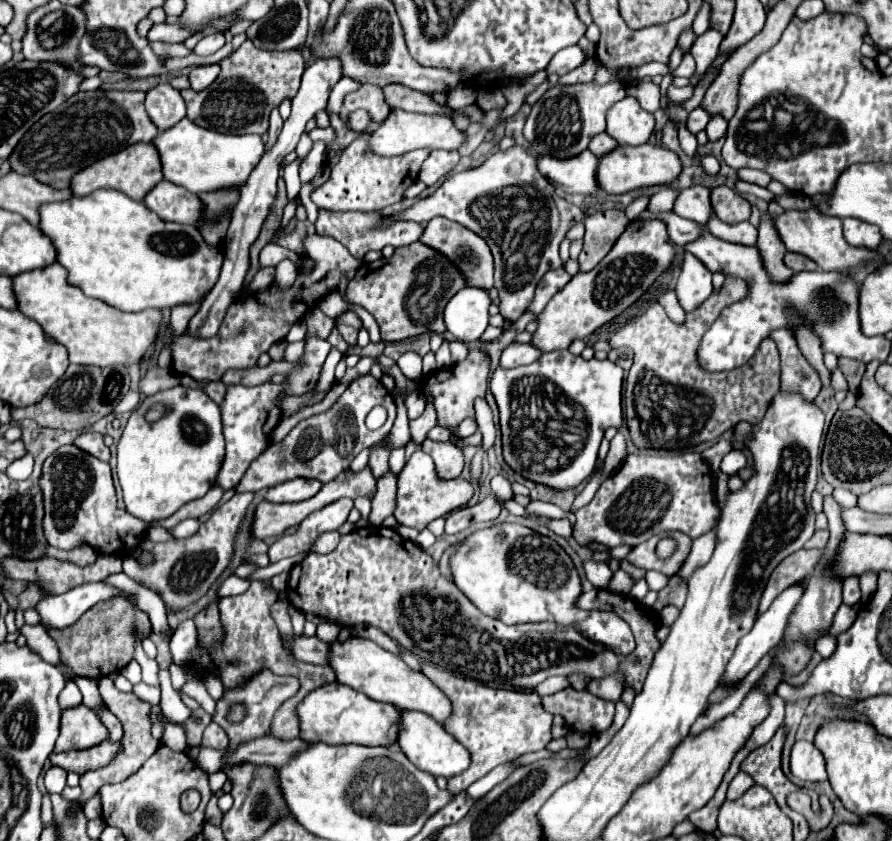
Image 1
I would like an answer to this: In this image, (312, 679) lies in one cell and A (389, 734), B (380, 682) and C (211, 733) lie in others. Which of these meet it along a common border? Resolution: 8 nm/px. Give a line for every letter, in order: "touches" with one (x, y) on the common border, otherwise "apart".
A: touches (318, 687)
B: touches (333, 671)
C: apart

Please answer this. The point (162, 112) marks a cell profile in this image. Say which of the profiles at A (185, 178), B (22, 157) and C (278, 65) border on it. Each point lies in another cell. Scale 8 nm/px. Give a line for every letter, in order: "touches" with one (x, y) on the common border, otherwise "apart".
A: touches (173, 124)
B: touches (148, 115)
C: touches (184, 102)

